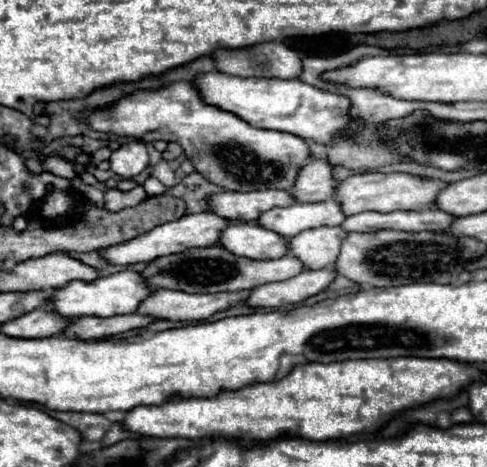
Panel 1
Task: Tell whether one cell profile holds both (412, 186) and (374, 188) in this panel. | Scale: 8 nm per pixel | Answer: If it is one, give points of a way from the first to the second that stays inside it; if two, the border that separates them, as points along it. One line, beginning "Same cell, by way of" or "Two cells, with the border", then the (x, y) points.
Same cell, by way of (393, 182)

